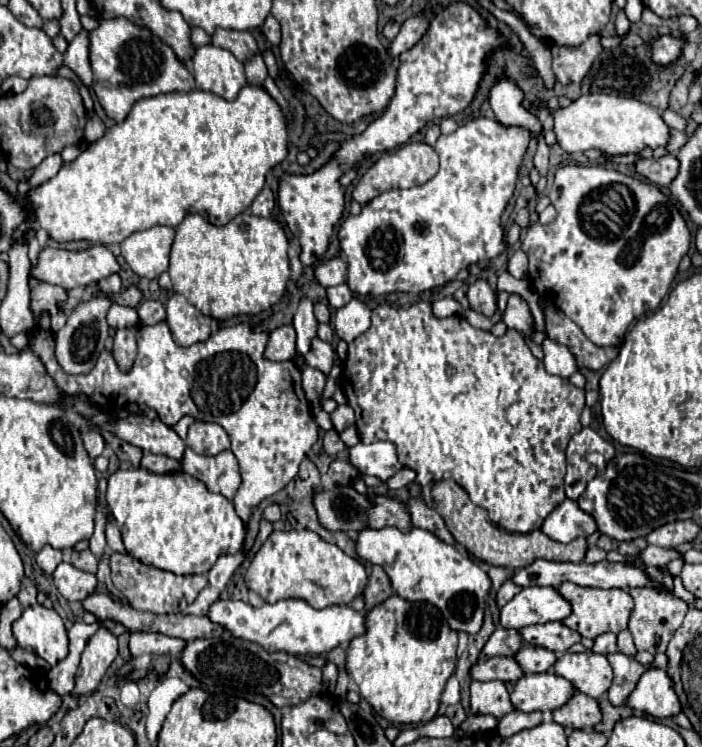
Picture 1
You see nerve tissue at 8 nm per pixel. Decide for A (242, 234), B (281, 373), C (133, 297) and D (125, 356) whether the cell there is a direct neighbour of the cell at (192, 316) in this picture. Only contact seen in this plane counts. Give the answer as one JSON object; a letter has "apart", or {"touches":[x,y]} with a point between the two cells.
{"A":{"touches":[192,304]},"B":{"touches":[181,345]},"C":"apart","D":"apart"}

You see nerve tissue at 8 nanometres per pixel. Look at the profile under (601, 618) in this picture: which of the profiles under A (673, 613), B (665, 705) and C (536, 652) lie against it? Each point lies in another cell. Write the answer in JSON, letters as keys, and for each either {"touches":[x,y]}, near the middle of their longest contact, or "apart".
{"A":{"touches":[631,609]},"B":"apart","C":"apart"}

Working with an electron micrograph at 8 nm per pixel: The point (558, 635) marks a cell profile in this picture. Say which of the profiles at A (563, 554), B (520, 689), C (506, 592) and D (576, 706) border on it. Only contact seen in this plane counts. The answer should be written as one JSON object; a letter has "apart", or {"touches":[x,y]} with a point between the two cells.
{"A":"apart","B":"apart","C":"apart","D":"apart"}

